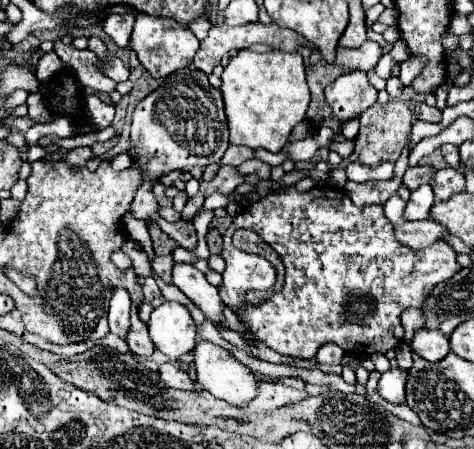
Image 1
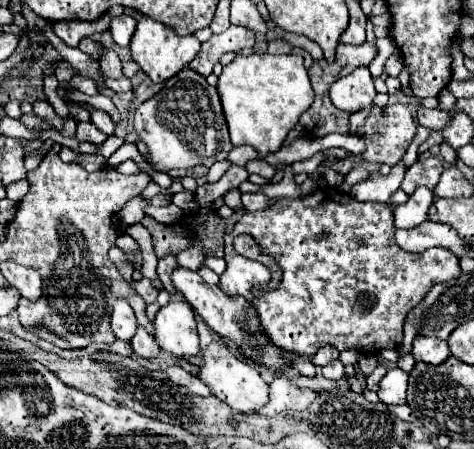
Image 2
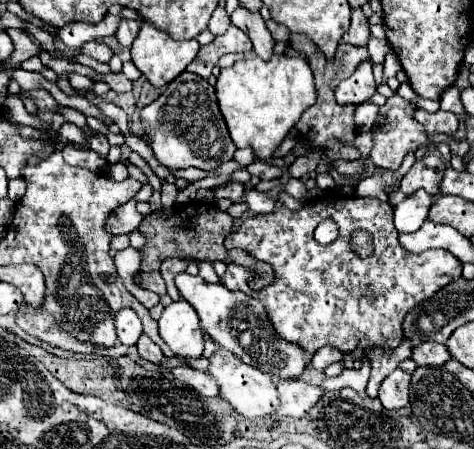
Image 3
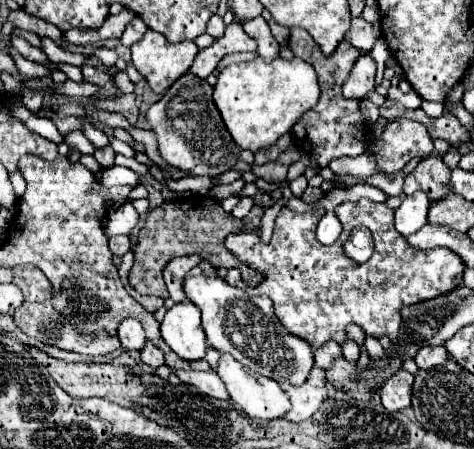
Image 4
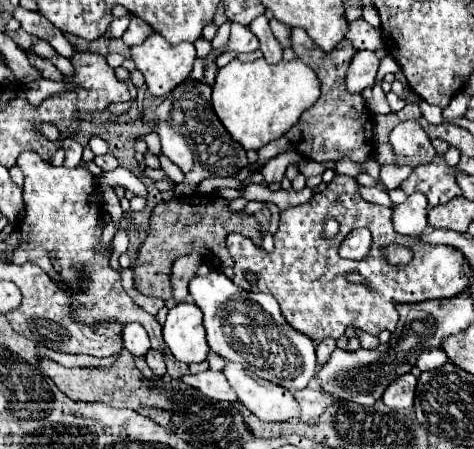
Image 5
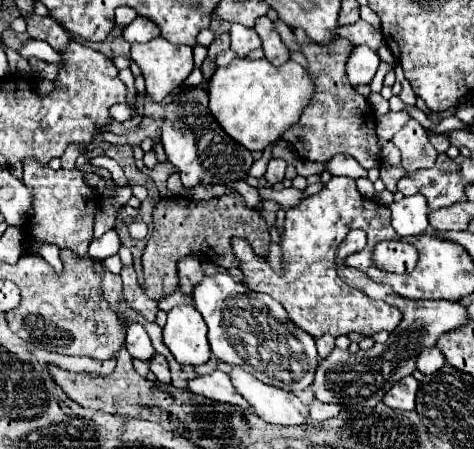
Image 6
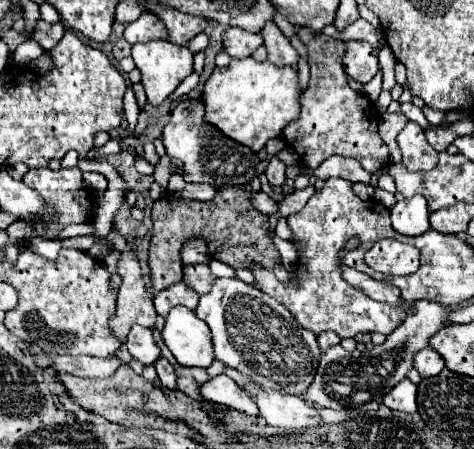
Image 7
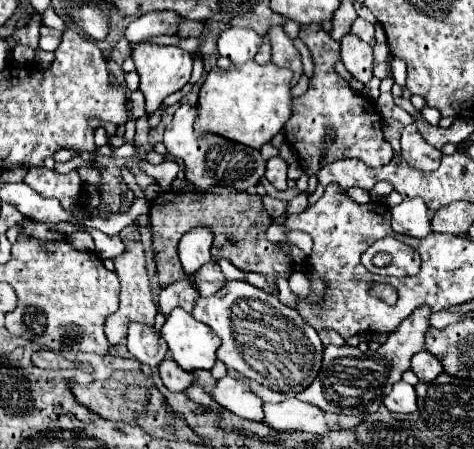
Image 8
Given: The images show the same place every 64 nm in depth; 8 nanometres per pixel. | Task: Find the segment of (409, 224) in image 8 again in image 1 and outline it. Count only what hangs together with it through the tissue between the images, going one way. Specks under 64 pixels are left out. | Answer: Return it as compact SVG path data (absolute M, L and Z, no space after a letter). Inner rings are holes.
M422 184L420 188L416 188L410 196L410 200L406 202L404 208L404 220L426 220L430 214L430 208L434 204L434 192L430 184Z

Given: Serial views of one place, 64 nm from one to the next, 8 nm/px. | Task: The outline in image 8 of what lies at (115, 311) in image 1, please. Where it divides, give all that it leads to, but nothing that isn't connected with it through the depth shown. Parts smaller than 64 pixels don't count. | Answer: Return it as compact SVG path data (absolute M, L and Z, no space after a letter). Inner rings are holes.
M132 322L128 326L128 350L136 356L146 366L156 368L168 354L168 344L156 330L154 326L146 326L142 322Z

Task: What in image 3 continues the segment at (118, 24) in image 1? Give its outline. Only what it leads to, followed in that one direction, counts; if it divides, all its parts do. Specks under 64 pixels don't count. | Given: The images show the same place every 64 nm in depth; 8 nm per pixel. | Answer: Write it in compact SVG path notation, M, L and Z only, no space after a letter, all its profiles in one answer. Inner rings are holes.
M122 20L122 22L120 22L120 28L118 28L118 32L116 32L118 42L120 42L122 46L126 46L126 48L132 46L132 42L134 42L134 38L138 36L140 28L142 28L142 20Z

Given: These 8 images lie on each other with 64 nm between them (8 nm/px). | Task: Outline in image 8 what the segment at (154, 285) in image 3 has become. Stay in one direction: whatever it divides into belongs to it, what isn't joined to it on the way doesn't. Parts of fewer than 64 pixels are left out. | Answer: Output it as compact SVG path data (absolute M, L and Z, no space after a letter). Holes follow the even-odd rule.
M208 188L206 192L168 192L162 194L150 208L150 224L152 224L152 242L158 264L158 278L162 286L178 282L184 278L184 268L180 264L176 246L184 232L206 226L214 230L214 260L230 260L244 272L260 272L264 276L284 276L290 278L294 272L292 258L274 242L266 238L266 230L272 224L270 214L262 204L262 196L236 192L232 188ZM288 266L288 270L286 270Z

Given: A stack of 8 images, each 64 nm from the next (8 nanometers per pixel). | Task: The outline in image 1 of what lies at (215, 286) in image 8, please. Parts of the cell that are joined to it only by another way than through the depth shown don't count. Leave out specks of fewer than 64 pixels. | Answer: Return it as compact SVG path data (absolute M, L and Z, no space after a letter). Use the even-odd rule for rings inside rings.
M156 256L156 260L152 262L154 272L156 272L166 284L170 284L170 272L172 272L172 266L174 266L172 256Z

